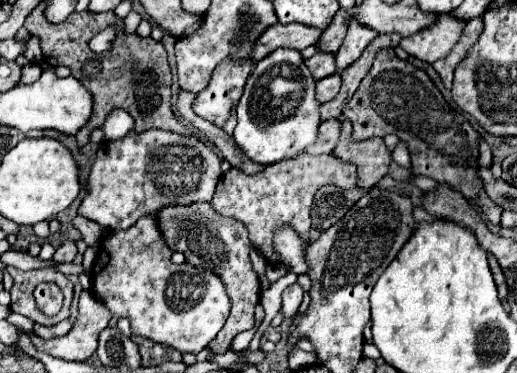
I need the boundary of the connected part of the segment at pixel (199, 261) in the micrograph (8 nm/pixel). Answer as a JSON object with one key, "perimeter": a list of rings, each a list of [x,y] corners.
{"perimeter":[[[210,202],[164,208],[158,214],[160,214],[160,230],[164,232],[164,238],[168,240],[170,248],[176,252],[182,252],[188,264],[210,270],[224,282],[224,288],[232,302],[232,310],[224,328],[208,344],[208,348],[214,354],[224,354],[230,350],[236,334],[250,330],[254,326],[254,308],[260,302],[260,278],[250,264],[252,246],[248,240],[248,232],[238,220],[220,216]]]}

